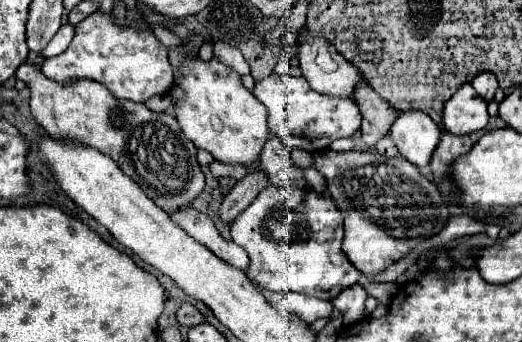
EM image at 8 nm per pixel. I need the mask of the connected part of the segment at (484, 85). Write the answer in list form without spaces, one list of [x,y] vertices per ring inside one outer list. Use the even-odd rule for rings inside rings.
[[[481,72],[479,76],[475,76],[475,80],[471,82],[471,86],[477,90],[477,94],[485,100],[485,102],[491,102],[493,100],[493,94],[497,90],[497,80],[491,72]]]

